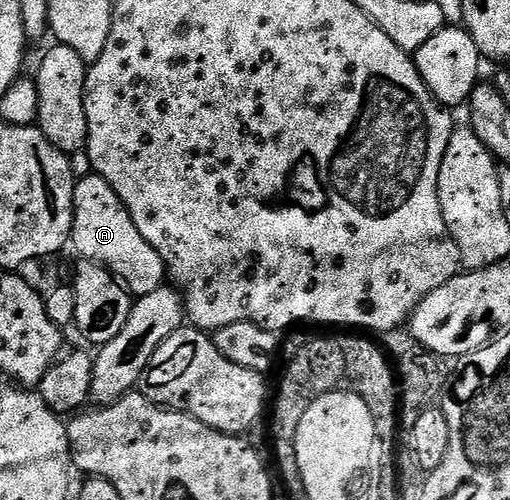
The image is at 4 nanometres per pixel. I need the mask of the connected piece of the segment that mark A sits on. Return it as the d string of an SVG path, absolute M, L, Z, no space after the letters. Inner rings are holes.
M93 172L87 178L77 179L74 184L72 246L90 261L87 263L105 268L115 279L123 282L134 293L135 299L148 296L148 292L156 292L167 281L166 263L156 248L140 236L140 228L136 228L120 196L116 196L112 187Z

